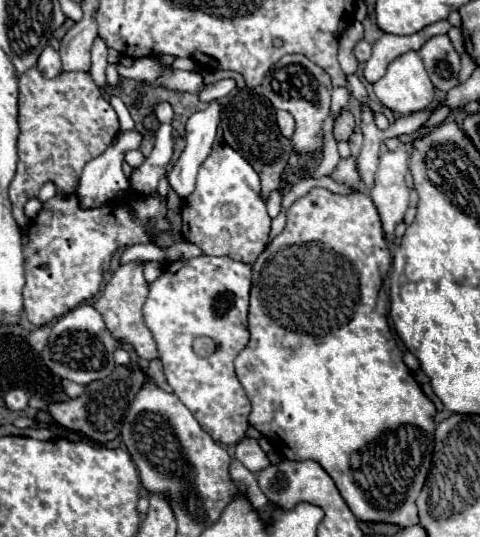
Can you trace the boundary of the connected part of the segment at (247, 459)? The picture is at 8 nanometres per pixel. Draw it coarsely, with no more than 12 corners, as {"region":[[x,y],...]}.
{"region":[[244,437],[236,457],[252,473],[270,465],[256,439]]}

